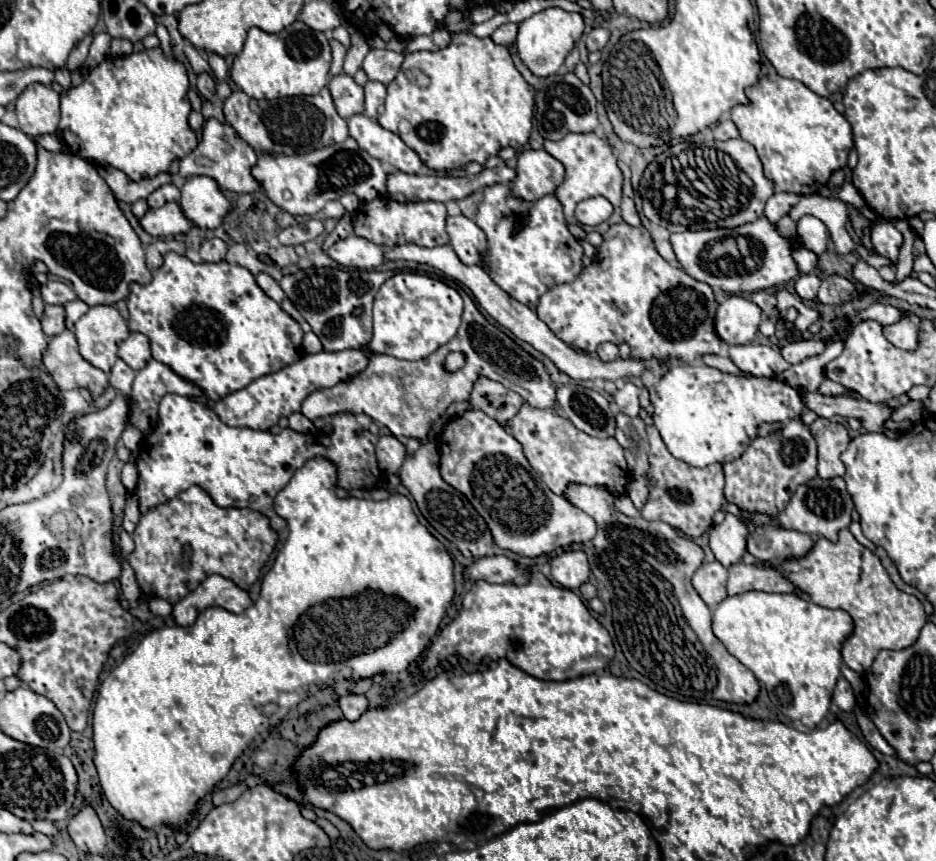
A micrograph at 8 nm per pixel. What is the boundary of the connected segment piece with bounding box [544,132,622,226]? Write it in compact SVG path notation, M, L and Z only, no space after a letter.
M590 132L590 134L568 134L558 142L544 142L544 150L548 154L552 154L556 160L560 160L566 166L566 180L564 184L558 186L558 190L554 192L558 196L558 200L564 206L564 216L566 222L570 224L578 224L582 226L576 216L574 216L574 208L578 202L586 200L586 198L594 198L594 196L604 196L612 202L614 206L614 214L612 218L606 222L608 226L612 224L620 224L622 216L620 216L620 200L622 200L622 172L616 164L616 156L612 152L612 148L608 146L608 142L604 138L600 138L598 134Z

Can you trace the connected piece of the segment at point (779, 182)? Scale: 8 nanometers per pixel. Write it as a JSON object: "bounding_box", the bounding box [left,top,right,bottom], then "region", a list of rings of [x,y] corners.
{"bounding_box":[732,72,852,194],"region":[[[770,72],[760,78],[762,90],[750,88],[746,90],[748,104],[738,104],[732,108],[732,120],[740,130],[740,136],[750,142],[762,164],[764,174],[776,184],[776,192],[794,192],[794,194],[816,194],[832,176],[832,172],[846,166],[848,152],[852,150],[852,126],[848,120],[834,110],[832,102],[828,98],[822,98],[814,94],[810,88],[806,88],[798,80],[788,80],[778,76],[776,72]]]}

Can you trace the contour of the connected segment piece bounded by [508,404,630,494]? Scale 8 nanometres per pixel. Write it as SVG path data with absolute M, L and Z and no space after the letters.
M528 404L508 424L512 436L524 446L524 456L530 466L542 476L554 494L564 494L570 482L604 486L614 494L624 494L630 484L630 472L620 444L614 438L592 438L580 432L570 420L554 410L538 410Z

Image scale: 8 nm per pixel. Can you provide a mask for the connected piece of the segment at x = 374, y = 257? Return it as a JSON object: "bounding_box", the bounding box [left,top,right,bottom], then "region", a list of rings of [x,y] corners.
{"bounding_box":[330,236,384,268],"region":[[[348,236],[330,248],[330,258],[348,268],[378,268],[384,260],[384,246],[372,244],[360,236]]]}

